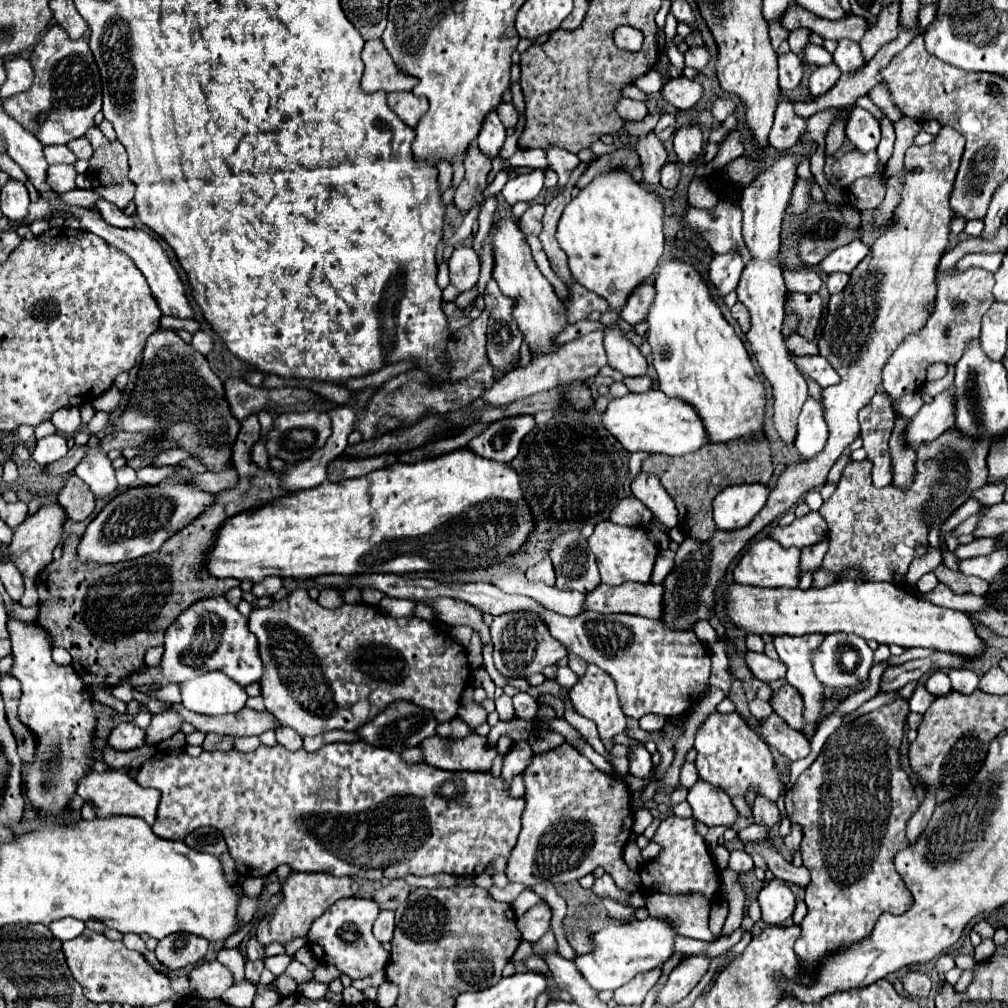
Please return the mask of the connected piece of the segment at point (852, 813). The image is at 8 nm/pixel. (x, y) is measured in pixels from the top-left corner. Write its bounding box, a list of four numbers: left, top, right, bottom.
[786,699,918,983]

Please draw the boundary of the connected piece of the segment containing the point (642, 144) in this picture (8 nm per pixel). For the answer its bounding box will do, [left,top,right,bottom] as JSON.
[636,133,666,191]

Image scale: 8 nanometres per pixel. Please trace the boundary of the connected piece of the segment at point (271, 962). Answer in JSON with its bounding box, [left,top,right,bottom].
[264,955,290,975]

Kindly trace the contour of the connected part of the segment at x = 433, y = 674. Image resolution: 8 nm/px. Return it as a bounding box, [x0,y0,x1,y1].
[248,589,470,737]

